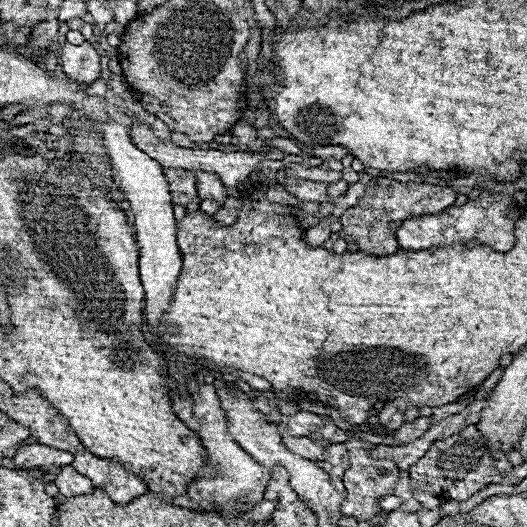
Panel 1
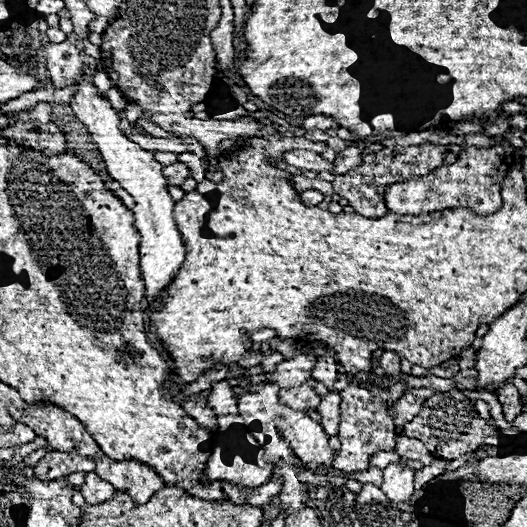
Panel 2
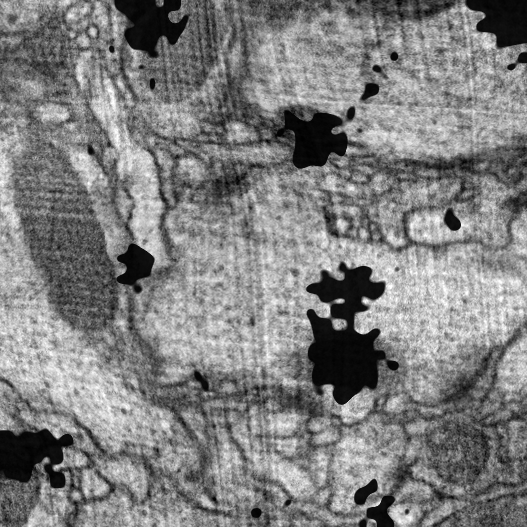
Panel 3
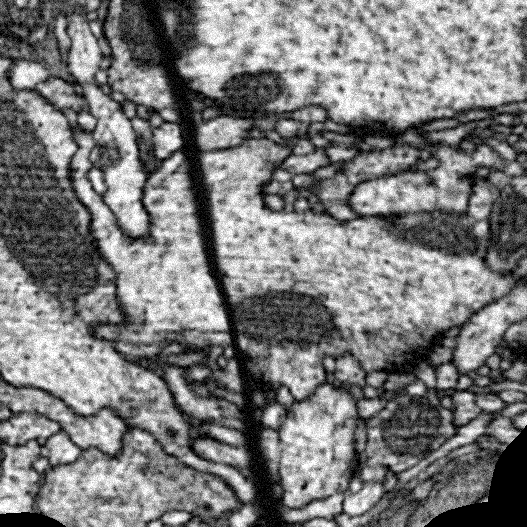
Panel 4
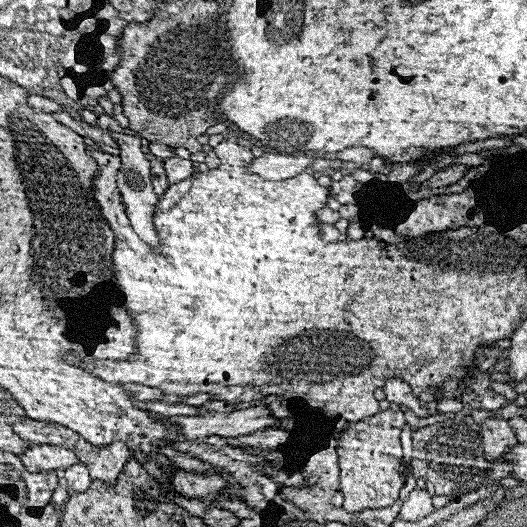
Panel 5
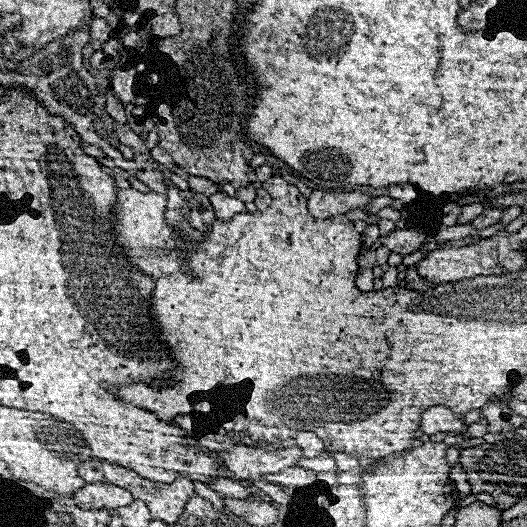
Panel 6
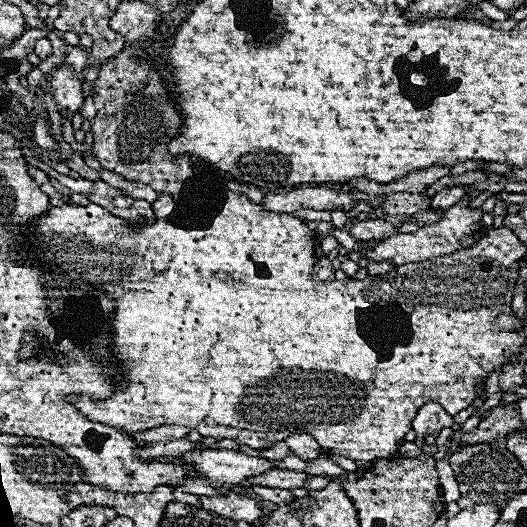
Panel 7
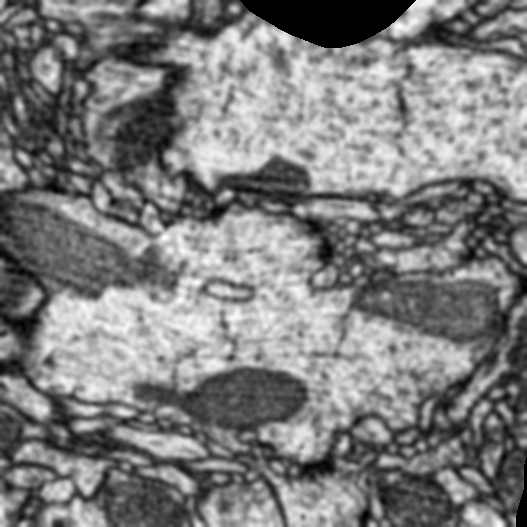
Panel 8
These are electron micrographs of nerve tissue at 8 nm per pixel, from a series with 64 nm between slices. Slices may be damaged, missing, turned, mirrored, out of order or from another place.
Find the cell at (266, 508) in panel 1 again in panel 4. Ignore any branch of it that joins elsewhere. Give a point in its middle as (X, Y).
(209, 450)

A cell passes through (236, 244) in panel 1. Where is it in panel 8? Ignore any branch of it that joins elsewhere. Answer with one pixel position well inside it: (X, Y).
(141, 340)

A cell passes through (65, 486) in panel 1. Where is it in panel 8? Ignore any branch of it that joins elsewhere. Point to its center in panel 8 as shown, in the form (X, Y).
(59, 491)

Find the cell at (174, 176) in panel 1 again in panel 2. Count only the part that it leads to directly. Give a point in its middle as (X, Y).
(177, 173)

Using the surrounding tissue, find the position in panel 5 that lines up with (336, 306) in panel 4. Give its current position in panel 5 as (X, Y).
(388, 341)

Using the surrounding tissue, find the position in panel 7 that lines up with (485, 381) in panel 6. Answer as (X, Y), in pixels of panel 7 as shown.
(474, 375)

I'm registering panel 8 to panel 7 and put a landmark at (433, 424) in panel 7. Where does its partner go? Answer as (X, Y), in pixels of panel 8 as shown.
(370, 439)

